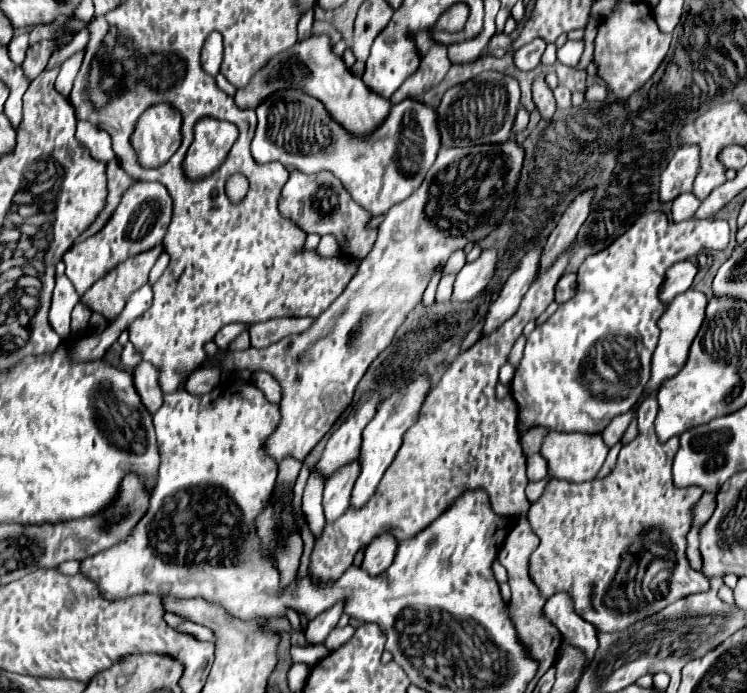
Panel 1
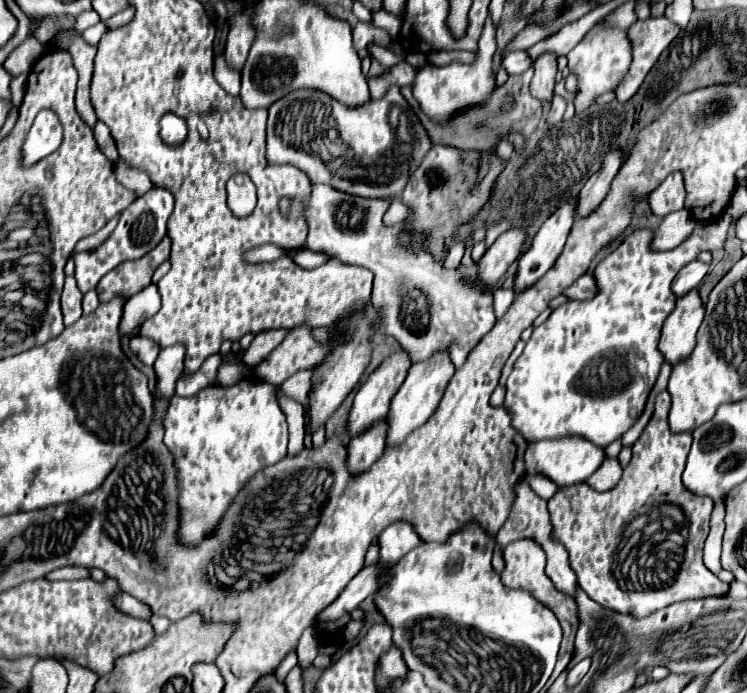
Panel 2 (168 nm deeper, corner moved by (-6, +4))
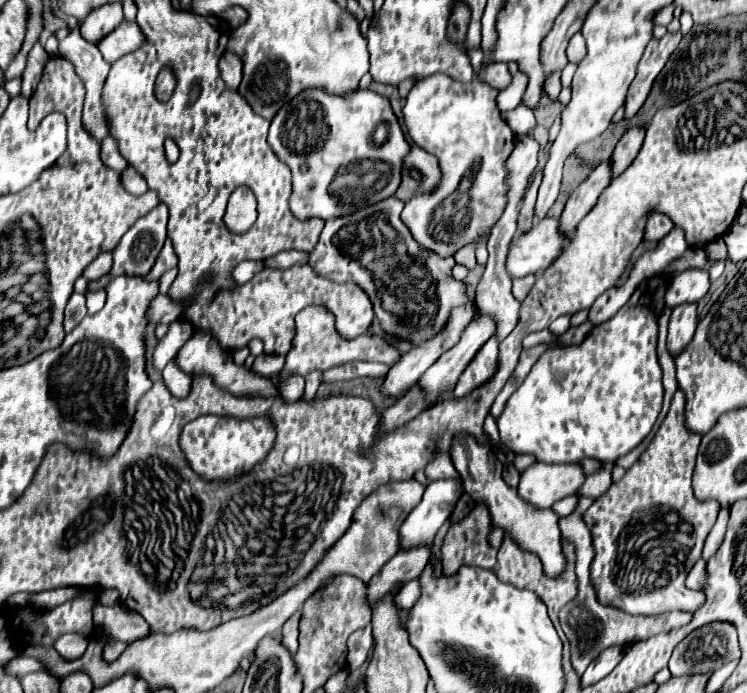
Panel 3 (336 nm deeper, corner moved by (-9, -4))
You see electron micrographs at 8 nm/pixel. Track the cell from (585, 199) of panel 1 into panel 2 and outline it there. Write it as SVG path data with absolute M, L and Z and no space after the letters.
M612 152L606 156L602 168L588 178L588 182L584 184L584 188L578 194L578 202L576 202L576 218L588 218L588 214L600 206L602 198L606 198L610 184L614 180L614 176L618 174L622 166L622 158L618 152Z

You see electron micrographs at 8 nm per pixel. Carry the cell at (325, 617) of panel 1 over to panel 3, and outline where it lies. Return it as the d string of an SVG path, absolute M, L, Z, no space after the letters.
M413 546L413 550L399 550L383 570L367 586L367 602L375 602L393 590L397 584L405 584L419 578L423 568L431 562L431 546Z

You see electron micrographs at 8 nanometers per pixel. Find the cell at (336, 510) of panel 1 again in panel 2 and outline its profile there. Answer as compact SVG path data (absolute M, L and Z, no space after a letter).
M386 420L376 422L368 432L356 436L346 446L346 466L352 476L370 470L370 466L384 452L384 436L386 436Z

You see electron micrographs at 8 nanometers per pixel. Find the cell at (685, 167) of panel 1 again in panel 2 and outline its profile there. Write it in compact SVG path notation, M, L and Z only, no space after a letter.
M672 172L656 190L650 194L650 208L658 216L666 216L684 208L686 190L684 190L684 174Z

